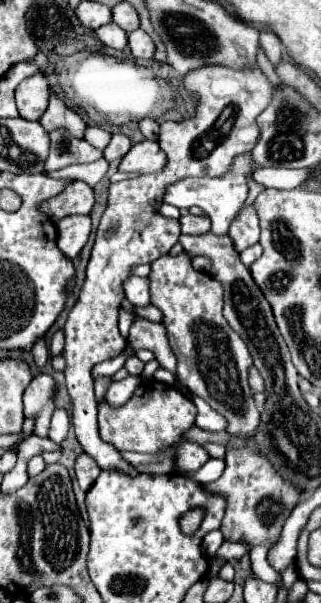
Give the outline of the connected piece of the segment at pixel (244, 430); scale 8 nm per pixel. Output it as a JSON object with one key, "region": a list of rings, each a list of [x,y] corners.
{"region":[[[183,251],[181,255],[165,255],[165,257],[159,257],[157,261],[151,263],[151,273],[149,273],[149,281],[151,281],[151,303],[163,313],[163,327],[167,329],[167,339],[169,339],[169,345],[177,357],[177,377],[179,377],[179,383],[183,383],[193,395],[199,395],[203,401],[207,401],[207,405],[211,409],[215,409],[217,413],[221,413],[227,421],[229,421],[229,427],[227,431],[233,433],[233,435],[253,435],[257,425],[259,425],[259,411],[255,407],[255,401],[253,401],[253,391],[249,389],[247,385],[247,369],[253,365],[253,359],[247,351],[247,345],[241,341],[241,337],[237,337],[237,333],[233,333],[233,329],[229,327],[229,323],[225,321],[221,309],[223,309],[223,287],[221,283],[215,279],[215,277],[209,277],[209,273],[197,273],[193,267],[191,267],[191,261],[189,261],[189,255]]]}

